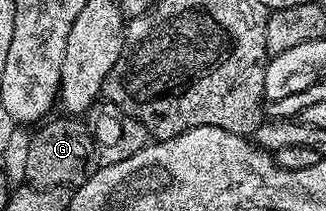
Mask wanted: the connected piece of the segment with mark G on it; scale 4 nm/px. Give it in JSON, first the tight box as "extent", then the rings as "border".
{"extent":[24,115,98,189],"border":[[[69,115],[60,116],[54,116],[40,126],[42,129],[30,139],[29,150],[25,153],[24,180],[28,184],[36,185],[38,189],[82,185],[98,164],[95,142],[86,122]]]}

